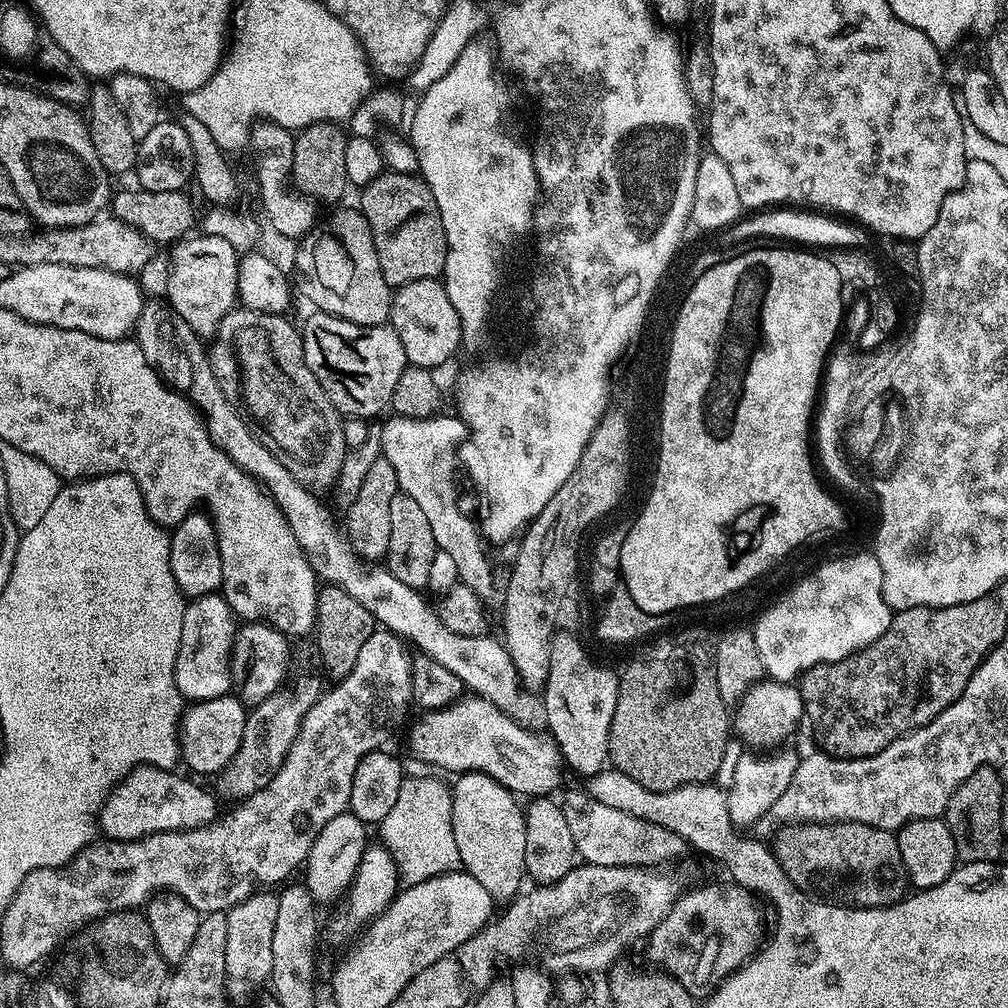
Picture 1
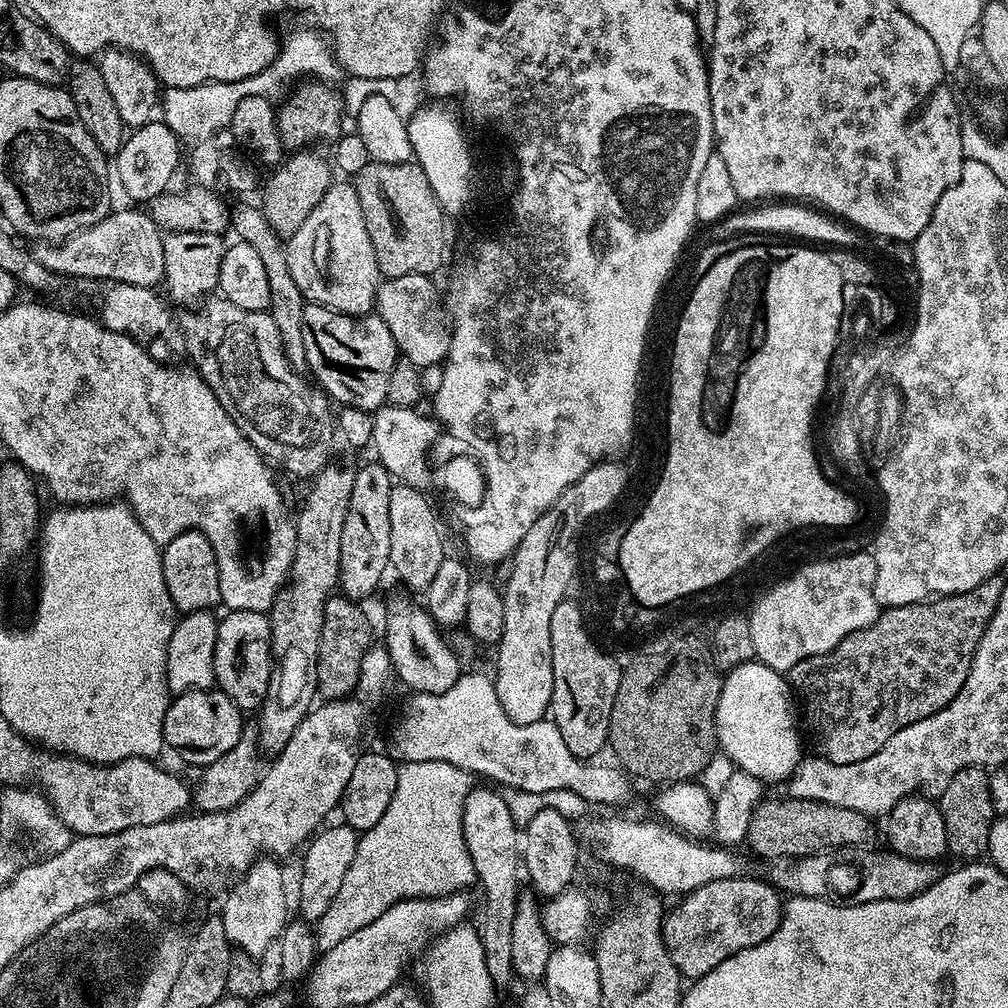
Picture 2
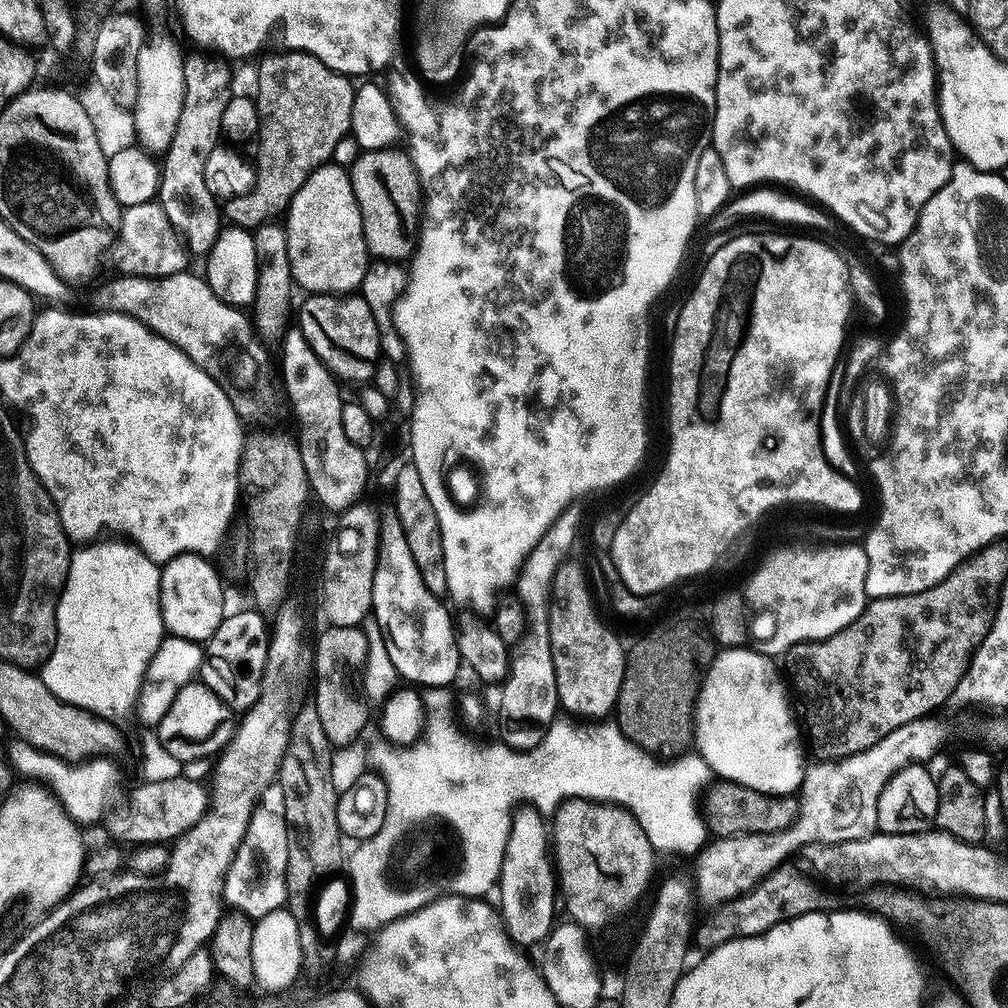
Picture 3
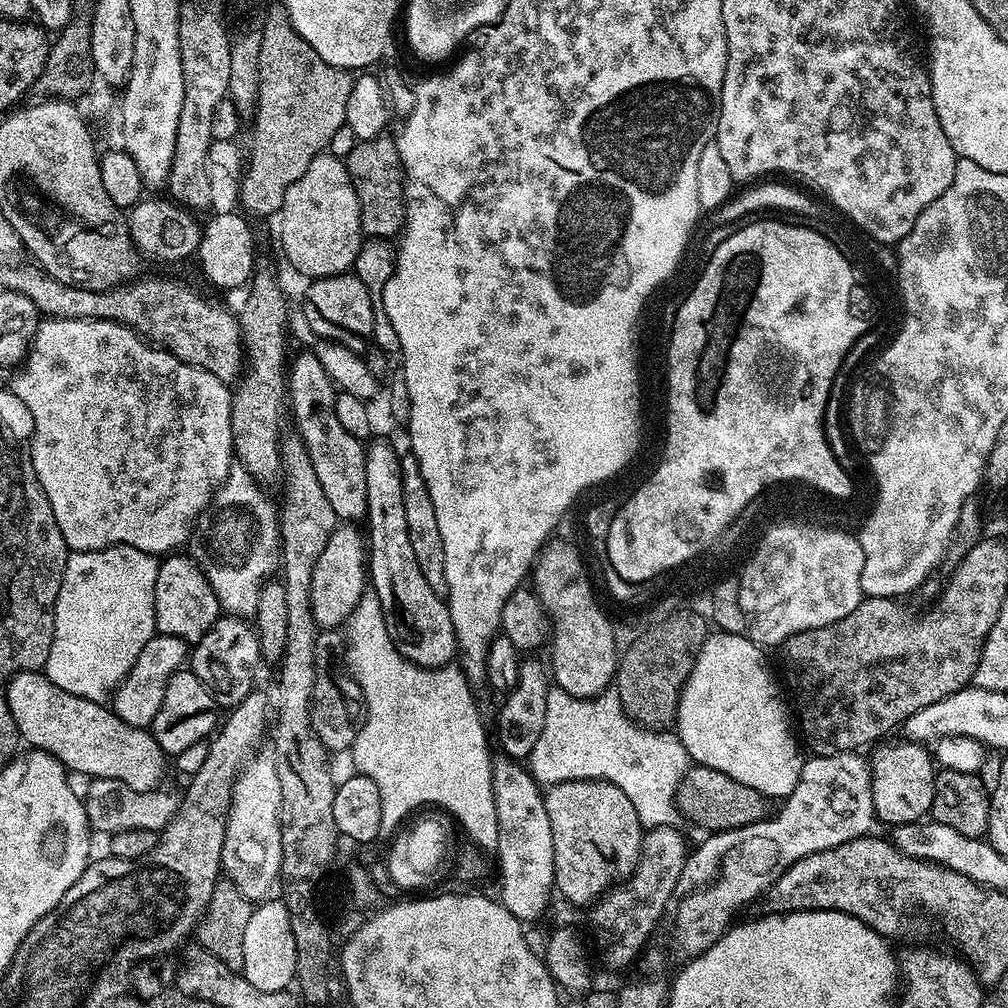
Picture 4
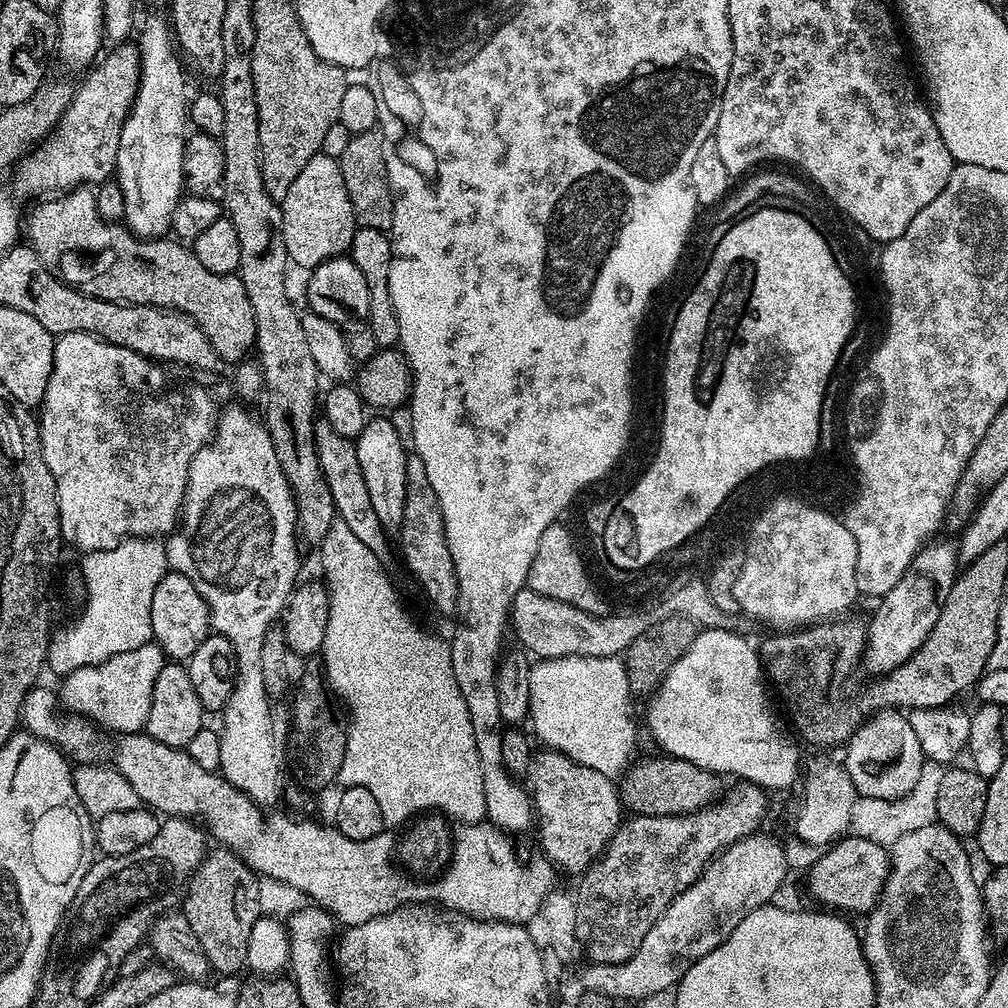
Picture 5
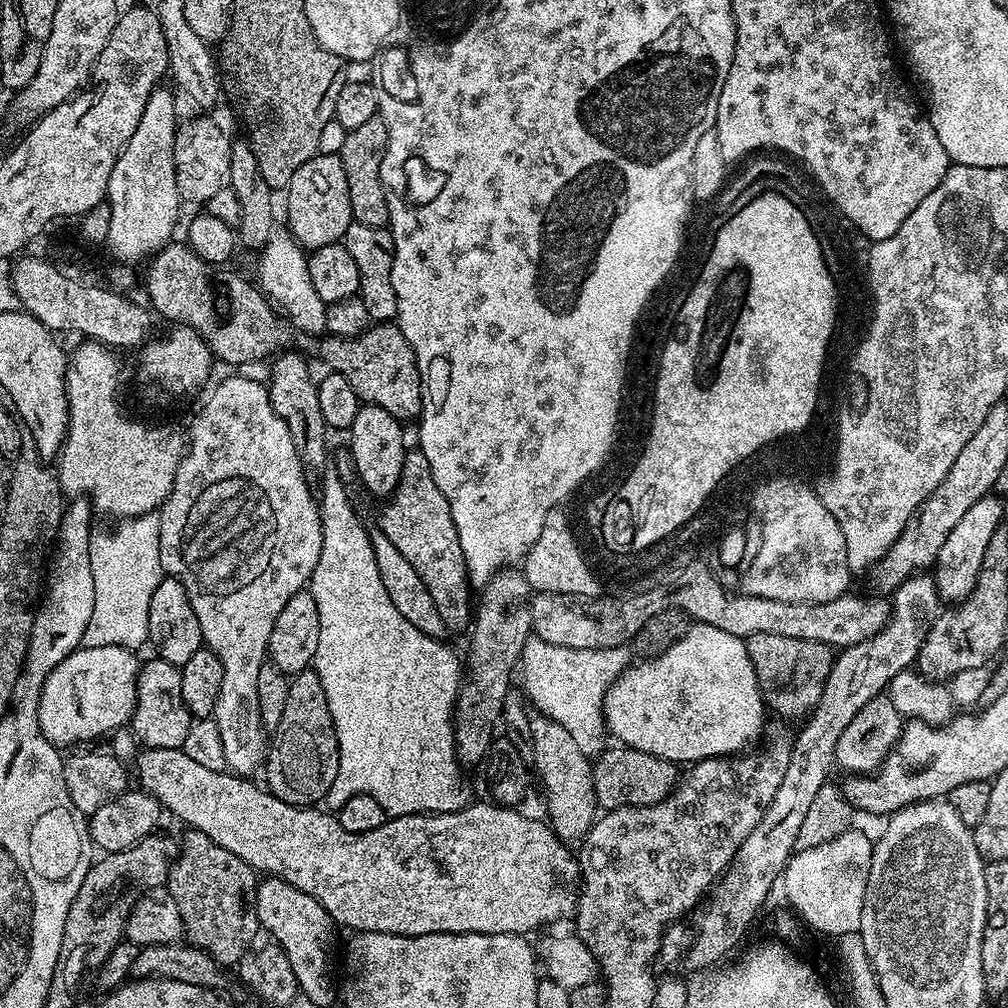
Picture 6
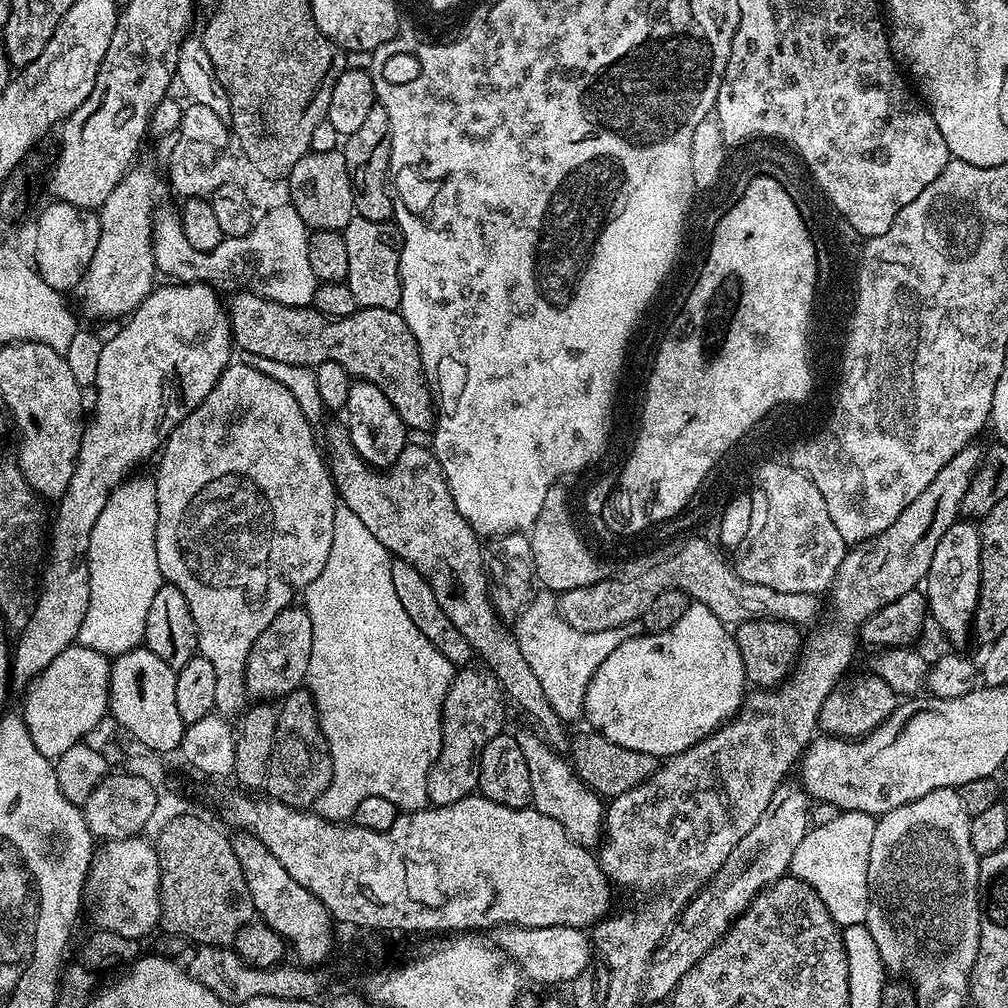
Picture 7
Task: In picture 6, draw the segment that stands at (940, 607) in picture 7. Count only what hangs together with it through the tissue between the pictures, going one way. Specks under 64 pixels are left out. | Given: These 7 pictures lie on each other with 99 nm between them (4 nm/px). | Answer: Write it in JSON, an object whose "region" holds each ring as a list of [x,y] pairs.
{"region":[[[989,494],[974,502],[974,506],[966,510],[966,515],[960,519],[958,526],[950,530],[946,542],[942,542],[942,550],[934,565],[934,579],[941,601],[964,602],[974,590],[982,562],[986,558],[986,546],[990,546],[990,538],[994,538],[994,534],[1005,523],[1003,503],[1005,501],[996,494]]]}

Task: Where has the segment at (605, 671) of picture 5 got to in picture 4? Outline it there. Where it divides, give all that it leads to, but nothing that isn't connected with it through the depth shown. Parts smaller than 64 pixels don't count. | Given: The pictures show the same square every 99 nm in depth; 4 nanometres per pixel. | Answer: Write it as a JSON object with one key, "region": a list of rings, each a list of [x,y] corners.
{"region":[[[555,686],[548,689],[546,722],[526,761],[527,770],[541,786],[567,780],[605,780],[618,786],[634,802],[645,829],[677,823],[676,791],[689,767],[690,757],[679,736],[668,730],[641,728],[635,720],[628,719],[616,691],[583,700]]]}

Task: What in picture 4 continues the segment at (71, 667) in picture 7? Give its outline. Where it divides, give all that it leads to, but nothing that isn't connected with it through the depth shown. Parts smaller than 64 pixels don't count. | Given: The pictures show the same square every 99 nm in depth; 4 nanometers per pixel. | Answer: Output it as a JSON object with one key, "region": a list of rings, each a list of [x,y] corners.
{"region":[[[159,634],[152,636],[150,642],[142,646],[142,654],[138,654],[124,681],[112,693],[112,711],[118,714],[118,718],[122,718],[122,722],[130,722],[130,726],[151,729],[158,714],[158,706],[162,706],[162,694],[166,694],[166,682],[170,682],[172,675],[185,667],[189,656],[189,645],[182,638]]]}

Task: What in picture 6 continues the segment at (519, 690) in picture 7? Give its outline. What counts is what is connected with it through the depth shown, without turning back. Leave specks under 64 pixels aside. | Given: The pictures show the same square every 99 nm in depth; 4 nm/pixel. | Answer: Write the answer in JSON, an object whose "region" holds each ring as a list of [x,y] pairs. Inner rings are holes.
{"region":[[[412,450],[405,455],[396,491],[385,504],[388,505],[380,512],[378,526],[406,557],[406,562],[418,570],[418,578],[426,582],[426,590],[430,590],[430,598],[434,598],[442,622],[446,622],[450,630],[464,628],[467,624],[469,627],[474,616],[474,596],[472,600],[466,558],[450,514],[450,502],[446,494],[438,490],[438,482],[434,482],[434,474],[430,474],[430,462],[426,462],[420,451]],[[529,711],[528,721],[534,770],[540,774],[540,780],[544,783],[544,792],[548,795],[547,823],[561,840],[583,841],[598,819],[598,805],[592,781],[593,761],[582,750],[578,750],[578,742],[570,738],[570,730],[551,720],[544,712]]]}

